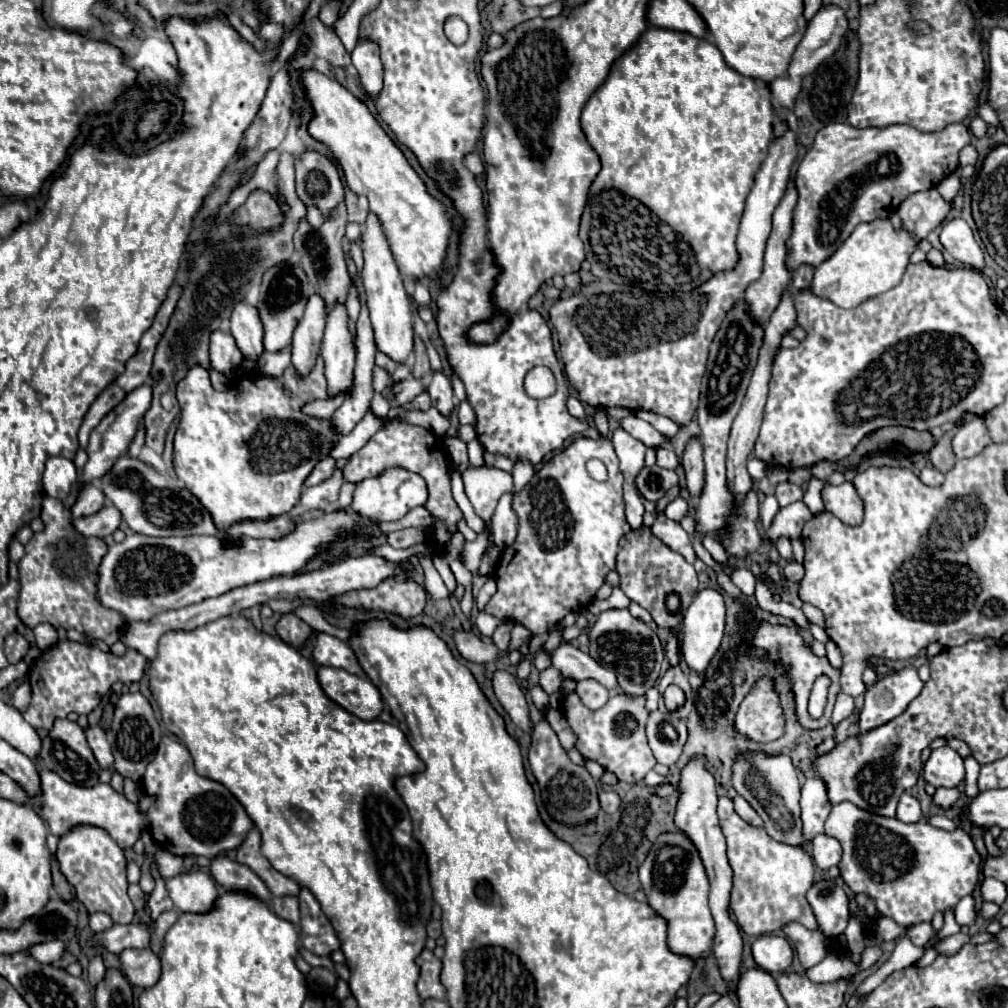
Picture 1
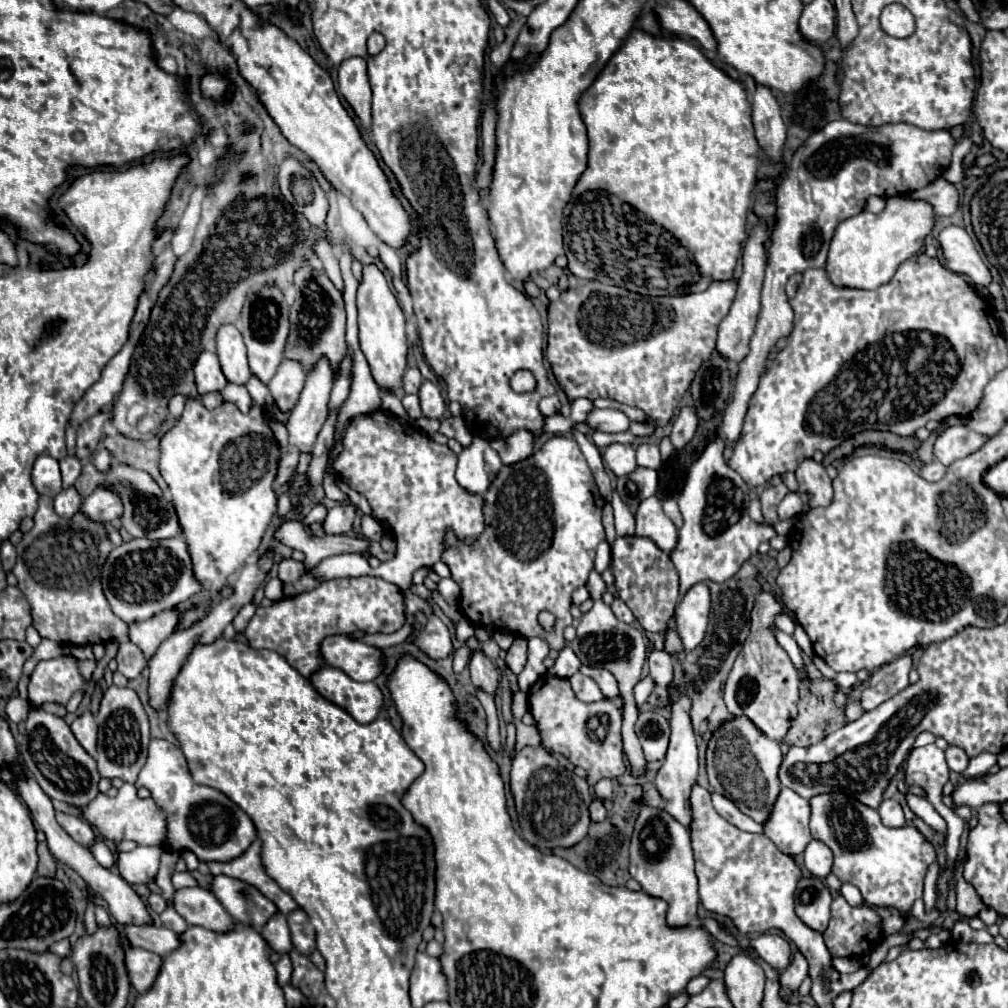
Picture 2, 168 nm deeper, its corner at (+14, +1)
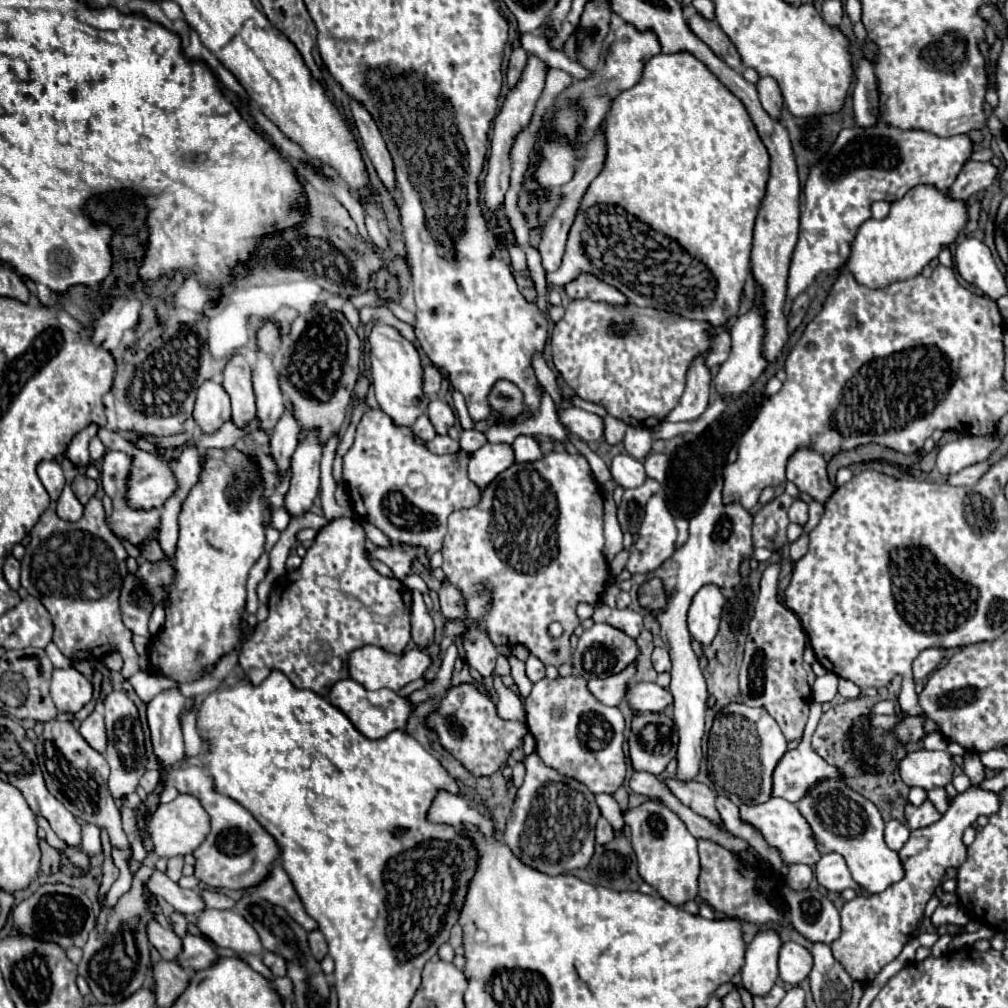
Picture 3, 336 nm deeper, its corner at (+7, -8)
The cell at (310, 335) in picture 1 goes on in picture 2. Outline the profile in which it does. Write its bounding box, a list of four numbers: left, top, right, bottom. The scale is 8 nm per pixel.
[268,360,306,412]

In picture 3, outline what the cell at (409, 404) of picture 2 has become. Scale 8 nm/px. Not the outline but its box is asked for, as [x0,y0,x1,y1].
[411,415,437,441]

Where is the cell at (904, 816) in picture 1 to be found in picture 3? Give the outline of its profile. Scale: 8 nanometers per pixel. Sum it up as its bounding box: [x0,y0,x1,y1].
[885,819,909,851]

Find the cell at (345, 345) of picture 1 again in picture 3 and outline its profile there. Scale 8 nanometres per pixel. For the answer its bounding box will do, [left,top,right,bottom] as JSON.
[285,429,321,515]

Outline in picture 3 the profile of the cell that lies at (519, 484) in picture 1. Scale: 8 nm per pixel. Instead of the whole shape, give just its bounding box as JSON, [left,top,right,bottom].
[511,435,543,463]

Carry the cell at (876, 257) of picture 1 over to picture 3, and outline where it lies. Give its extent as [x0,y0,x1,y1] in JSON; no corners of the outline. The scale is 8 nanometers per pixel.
[845,185,967,289]

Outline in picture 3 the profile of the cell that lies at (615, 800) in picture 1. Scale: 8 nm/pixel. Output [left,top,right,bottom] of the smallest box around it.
[597,817,615,845]

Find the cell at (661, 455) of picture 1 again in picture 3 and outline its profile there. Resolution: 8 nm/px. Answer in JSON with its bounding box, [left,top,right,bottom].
[643,453,667,483]

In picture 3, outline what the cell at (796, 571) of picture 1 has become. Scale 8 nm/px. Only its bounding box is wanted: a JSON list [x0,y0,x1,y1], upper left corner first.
[789,533,809,563]

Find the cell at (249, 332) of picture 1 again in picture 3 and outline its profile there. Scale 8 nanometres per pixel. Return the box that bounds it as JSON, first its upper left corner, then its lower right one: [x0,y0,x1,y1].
[223,355,255,425]

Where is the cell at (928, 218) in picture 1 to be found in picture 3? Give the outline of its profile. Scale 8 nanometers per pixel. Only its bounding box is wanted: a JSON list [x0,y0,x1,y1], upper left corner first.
[945,161,997,201]

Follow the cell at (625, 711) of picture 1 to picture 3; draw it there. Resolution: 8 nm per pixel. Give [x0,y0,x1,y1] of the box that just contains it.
[525,677,627,793]

